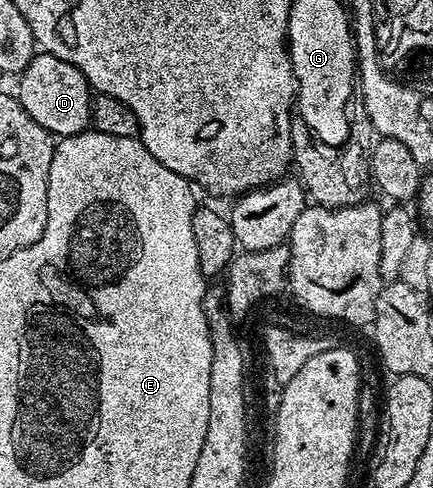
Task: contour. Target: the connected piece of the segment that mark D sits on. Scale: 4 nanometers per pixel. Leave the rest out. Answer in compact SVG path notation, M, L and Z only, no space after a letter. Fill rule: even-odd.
M36 53L32 61L17 76L18 103L40 125L55 137L78 135L91 126L90 100L92 88L90 82L68 61L60 61L60 57L52 57L45 53Z

